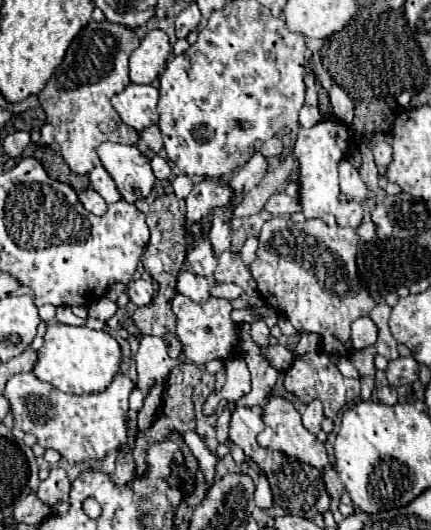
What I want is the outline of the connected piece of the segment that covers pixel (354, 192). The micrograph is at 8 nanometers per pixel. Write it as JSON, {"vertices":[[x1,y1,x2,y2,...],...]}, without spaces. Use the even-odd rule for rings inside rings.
{"vertices":[[341,161,339,163,339,179,341,179,341,191,347,193,353,201,363,203,369,197,369,191,365,187,365,183,359,177,359,171,355,167,351,167,351,163]]}

